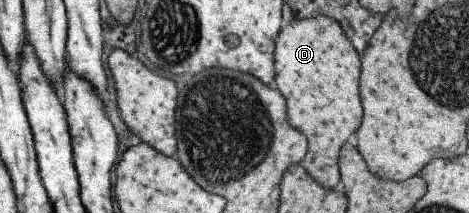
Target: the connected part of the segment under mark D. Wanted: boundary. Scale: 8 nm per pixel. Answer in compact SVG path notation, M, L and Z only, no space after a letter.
M329 17L291 20L287 28L281 28L274 41L275 88L285 98L287 122L307 138L309 150L300 160L301 166L323 188L333 188L339 182L339 148L357 130L361 120L357 94L359 56L343 36L340 24Z

